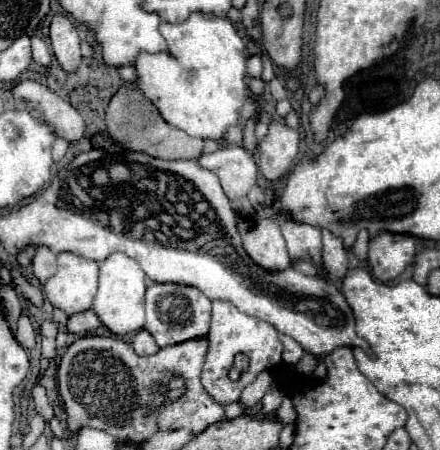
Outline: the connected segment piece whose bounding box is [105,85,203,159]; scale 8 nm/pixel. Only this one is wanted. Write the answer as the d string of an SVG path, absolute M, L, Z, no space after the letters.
M133 85L119 87L119 91L111 97L105 123L107 123L109 135L129 151L141 151L159 159L199 159L201 157L203 141L165 123L157 107Z

